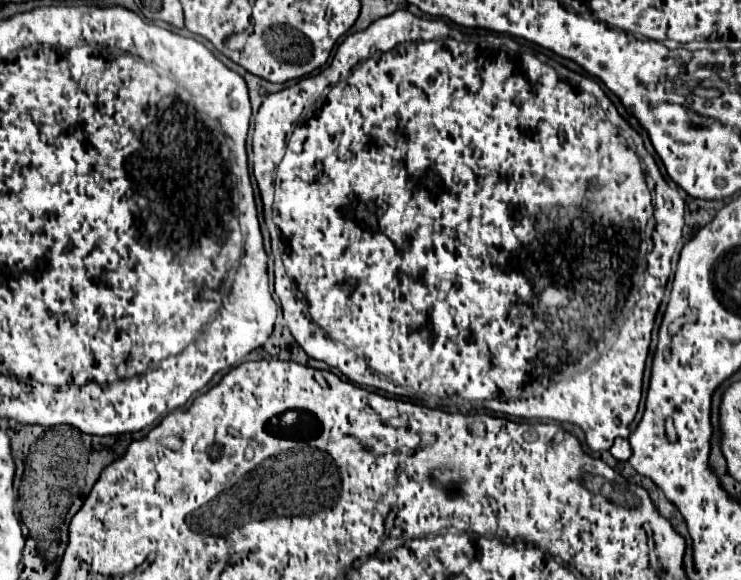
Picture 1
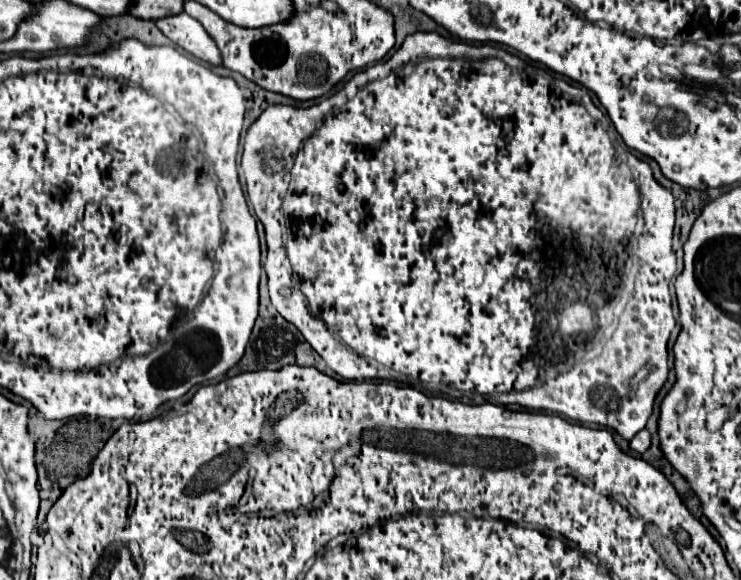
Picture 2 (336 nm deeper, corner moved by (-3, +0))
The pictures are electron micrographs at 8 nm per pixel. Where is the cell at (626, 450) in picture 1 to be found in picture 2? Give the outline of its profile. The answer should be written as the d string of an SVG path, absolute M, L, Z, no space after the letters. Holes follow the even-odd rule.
M641 430L641 432L637 432L637 434L635 434L635 438L629 442L629 448L631 448L633 452L643 454L643 452L649 448L649 444L651 444L649 432L647 432L647 430Z

